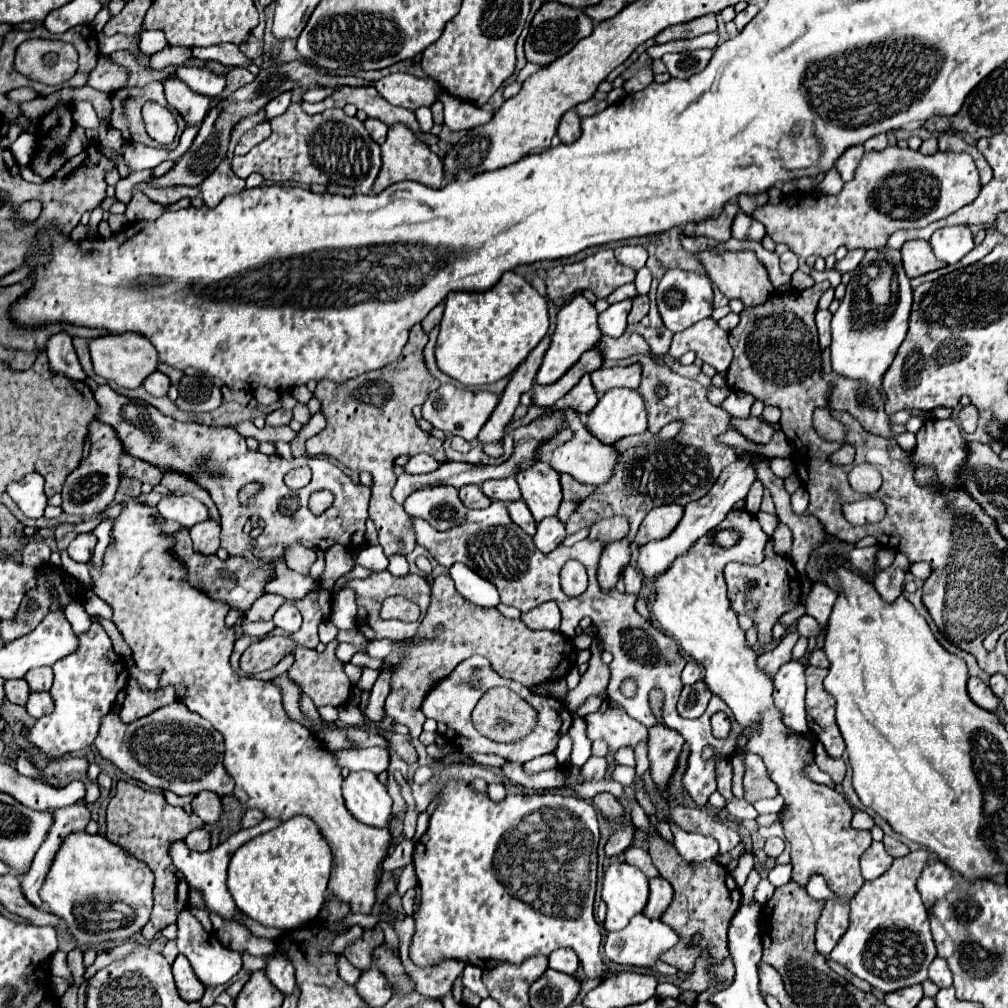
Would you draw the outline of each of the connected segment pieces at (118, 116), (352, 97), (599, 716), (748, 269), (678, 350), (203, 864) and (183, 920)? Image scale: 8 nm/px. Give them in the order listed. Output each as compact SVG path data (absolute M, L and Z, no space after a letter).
M150 82L144 88L132 88L124 86L116 92L112 92L112 116L110 116L110 126L122 132L122 138L126 140L126 130L128 130L128 142L140 142L146 146L154 148L154 140L146 134L144 122L142 122L142 106L150 102L158 102L164 106L164 92L160 82Z
M342 86L342 88L336 88L332 96L327 97L318 103L301 102L304 112L310 115L315 115L330 108L343 109L346 104L354 104L358 110L362 110L368 118L378 118L382 120L384 124L392 126L392 124L404 124L408 126L410 130L416 132L416 136L420 136L422 142L426 144L436 144L438 142L438 136L432 136L432 134L422 134L420 132L420 126L418 126L418 120L414 116L412 110L406 110L406 108L396 108L392 104L388 104L378 92L374 86L360 86L360 88L350 88L350 86Z
M604 700L602 708L586 718L586 736L588 738L604 738L612 752L618 748L634 748L640 740L648 738L646 726L632 720L624 708L616 706L612 700Z
M706 248L704 252L698 252L696 258L704 264L706 268L706 274L710 276L710 280L718 286L718 290L728 298L740 298L746 308L750 306L758 306L758 304L764 304L772 294L774 294L774 288L768 280L768 272L766 268L758 262L756 254L750 252L750 250L742 250L742 252L720 252L720 254L714 254L712 248Z
M704 318L690 328L674 334L670 344L670 356L680 358L688 350L694 350L698 358L713 366L717 372L726 371L732 360L728 334L712 318Z
M262 820L258 826L240 830L240 832L236 832L236 834L232 834L228 840L224 840L222 844L218 844L214 850L208 850L208 856L206 856L206 854L200 854L200 852L188 850L184 842L176 842L176 844L170 848L170 856L172 856L172 860L174 860L174 866L184 874L188 886L190 886L192 890L200 892L200 896L202 896L202 900L204 900L204 904L206 904L206 910L212 912L212 914L218 914L218 916L224 918L224 920L236 922L238 916L240 916L240 912L238 912L238 908L236 908L230 892L228 892L228 888L226 888L228 862L230 862L232 854L234 854L244 842L248 842L248 840L252 840L252 838L256 838L256 836L272 830L272 828L276 828L278 824L280 824L278 820Z
M190 910L180 912L178 918L178 936L176 936L176 944L180 954L184 954L194 970L194 974L202 980L204 986L220 986L220 984L228 984L242 968L242 958L238 952L232 952L228 948L224 948L218 938L210 932L206 932L202 928L202 924L190 914Z

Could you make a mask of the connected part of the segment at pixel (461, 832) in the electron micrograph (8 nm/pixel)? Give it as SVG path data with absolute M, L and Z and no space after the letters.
M458 778L446 780L446 786L442 786L434 798L438 800L438 806L430 816L430 826L428 826L426 834L414 846L414 868L416 868L418 884L422 888L422 904L416 914L416 932L414 932L412 948L410 948L410 956L412 956L414 964L426 968L426 966L432 966L432 964L452 958L452 960L462 960L466 964L474 964L482 970L488 970L502 962L520 964L528 956L534 956L534 954L548 956L552 950L566 946L576 952L580 964L586 970L586 978L590 978L590 980L610 978L610 968L604 964L604 960L600 958L600 952L598 952L602 932L600 932L600 926L594 920L594 912L592 912L594 892L596 892L596 862L598 862L596 850L598 850L598 840L600 840L598 818L596 818L594 806L574 794L550 794L550 792L548 794L508 794L504 800L492 802L486 792L476 792L470 788L468 782L458 780Z

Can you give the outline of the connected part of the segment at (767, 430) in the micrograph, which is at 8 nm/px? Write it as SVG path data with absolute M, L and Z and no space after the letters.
M748 416L748 418L730 418L732 420L732 428L736 432L740 432L744 438L752 440L754 444L768 444L768 440L774 434L774 428L770 424L766 424L760 418Z

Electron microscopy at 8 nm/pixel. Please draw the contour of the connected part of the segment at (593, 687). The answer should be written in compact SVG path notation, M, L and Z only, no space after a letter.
M593 640L590 646L591 658L588 670L582 676L580 684L572 692L568 692L568 696L566 696L566 706L570 712L574 712L580 704L584 704L584 700L588 696L602 696L602 692L606 690L608 680L610 680L610 670L608 670L608 665L601 660L603 650L602 643Z

